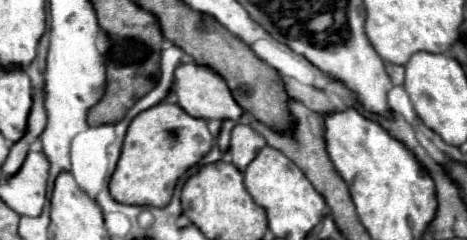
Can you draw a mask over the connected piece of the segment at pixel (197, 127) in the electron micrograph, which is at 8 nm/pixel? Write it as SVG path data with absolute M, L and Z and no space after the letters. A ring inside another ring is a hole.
M160 102L144 112L140 112L128 126L126 140L122 146L122 154L118 166L110 180L110 194L114 200L122 204L138 204L138 206L166 206L174 194L178 178L194 164L198 164L212 148L212 134L208 130L208 122L202 118L194 118L184 112L178 104Z

